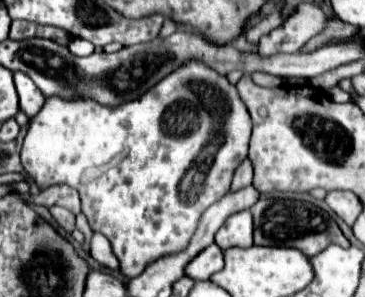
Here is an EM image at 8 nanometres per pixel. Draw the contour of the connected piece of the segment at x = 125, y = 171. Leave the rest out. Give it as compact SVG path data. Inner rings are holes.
M198 59L184 61L182 67L126 105L104 107L96 101L62 101L60 97L52 97L30 123L22 145L26 173L42 189L56 183L68 183L78 189L82 213L88 217L90 227L108 237L120 261L120 271L130 279L142 273L150 261L184 249L202 211L226 195L234 169L248 157L252 133L250 113L236 85Z

